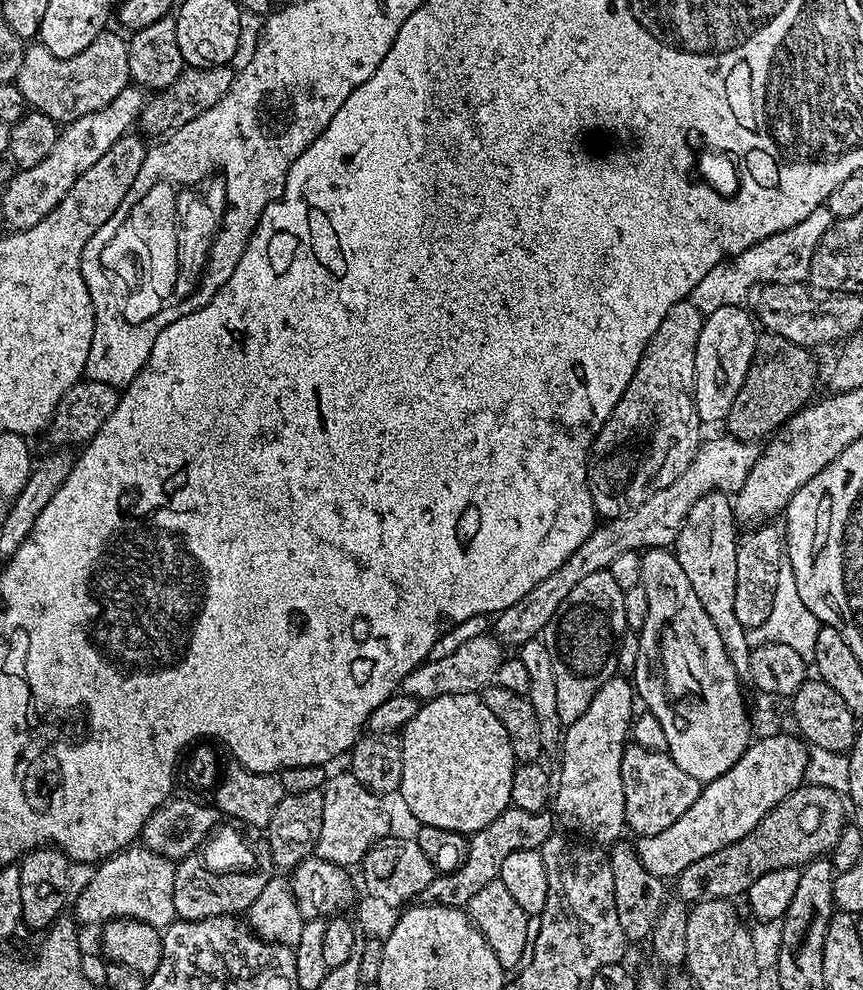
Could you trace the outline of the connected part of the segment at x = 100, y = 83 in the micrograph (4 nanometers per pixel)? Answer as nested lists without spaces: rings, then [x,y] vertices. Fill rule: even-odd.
[[[119,31],[101,32],[82,54],[74,58],[58,58],[50,54],[43,44],[32,42],[25,47],[22,70],[18,70],[15,85],[25,101],[35,111],[45,112],[57,122],[80,122],[92,112],[97,112],[112,102],[130,84],[130,62],[128,42]],[[117,32],[117,33],[116,33]]]

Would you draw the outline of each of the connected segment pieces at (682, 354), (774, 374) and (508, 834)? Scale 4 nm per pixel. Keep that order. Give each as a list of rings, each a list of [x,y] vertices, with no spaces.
[[[691,299],[670,306],[670,314],[662,318],[662,326],[648,341],[646,350],[634,370],[634,378],[626,386],[618,406],[604,423],[604,429],[592,442],[588,457],[588,489],[597,513],[601,517],[623,518],[638,506],[660,495],[694,462],[702,443],[702,421],[696,412],[696,343],[702,334],[704,316]]]
[[[750,368],[726,421],[727,435],[737,442],[757,442],[763,436],[771,437],[811,401],[808,399],[816,378],[818,368]]]
[[[508,807],[500,812],[490,826],[471,833],[468,840],[468,852],[464,861],[458,865],[455,872],[451,873],[450,880],[456,884],[468,884],[467,886],[479,886],[499,877],[502,870],[502,862],[506,862],[509,854],[514,850],[539,850],[550,838],[554,831],[553,817],[548,814],[522,814],[514,807]]]

